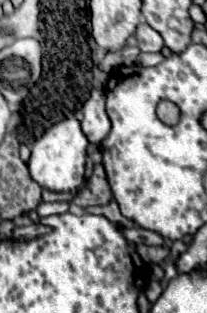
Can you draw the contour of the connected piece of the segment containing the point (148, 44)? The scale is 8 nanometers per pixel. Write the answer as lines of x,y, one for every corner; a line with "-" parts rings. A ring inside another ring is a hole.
146,22
138,24
134,36
136,36
138,48
140,48
142,52
160,52
160,48
164,46
162,36
160,36
156,30
152,30

